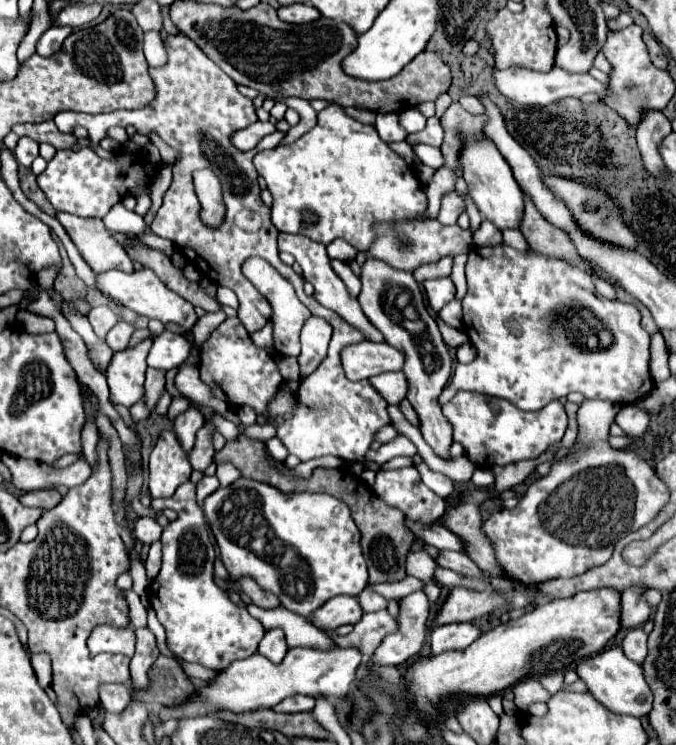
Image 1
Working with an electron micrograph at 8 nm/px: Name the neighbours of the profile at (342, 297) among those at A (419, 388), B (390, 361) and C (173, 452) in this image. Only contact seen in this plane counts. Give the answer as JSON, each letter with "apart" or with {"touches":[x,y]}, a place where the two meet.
{"A":{"touches":[370,320]},"B":{"touches":[373,341]},"C":"apart"}

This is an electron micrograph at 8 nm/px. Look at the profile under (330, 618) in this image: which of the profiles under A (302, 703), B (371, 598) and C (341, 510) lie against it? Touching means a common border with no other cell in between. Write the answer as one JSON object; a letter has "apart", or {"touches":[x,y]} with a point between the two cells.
{"A":"apart","B":{"touches":[360,605]},"C":{"touches":[330,599]}}

